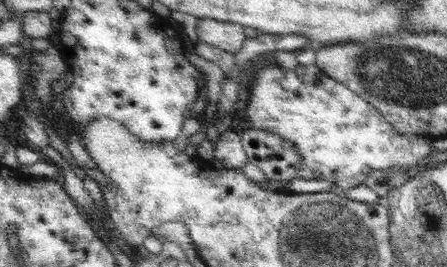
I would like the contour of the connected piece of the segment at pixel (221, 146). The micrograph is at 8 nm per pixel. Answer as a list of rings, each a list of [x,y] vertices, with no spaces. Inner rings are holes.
[[[228,130],[220,132],[220,138],[215,146],[215,164],[223,168],[238,170],[249,162],[242,147],[239,131]]]

